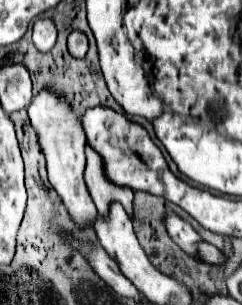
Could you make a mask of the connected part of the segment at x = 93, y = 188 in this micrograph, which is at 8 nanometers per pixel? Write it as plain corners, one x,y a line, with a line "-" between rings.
86,146
84,182
88,186
88,192
92,196
92,202
98,208
100,216
106,218
108,212
110,212
110,204
114,204
114,202
120,202
126,208
130,218
134,216
134,204
132,204
134,202
134,192
130,188
120,188
120,186
106,180
102,160
90,146

